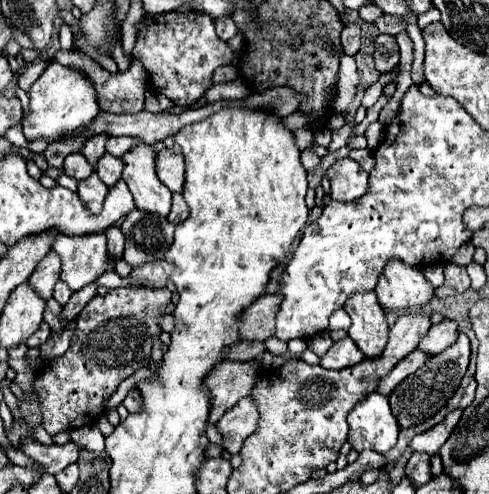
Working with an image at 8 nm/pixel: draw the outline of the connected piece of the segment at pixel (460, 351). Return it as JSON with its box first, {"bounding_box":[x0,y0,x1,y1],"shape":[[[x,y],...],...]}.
{"bounding_box":[390,332,470,428],"shape":[[[460,332],[458,340],[450,348],[446,348],[444,352],[436,356],[430,356],[428,362],[420,370],[416,370],[412,378],[404,378],[392,390],[390,406],[392,406],[392,414],[396,416],[398,424],[402,428],[410,428],[434,416],[452,398],[452,392],[456,392],[456,388],[460,386],[460,380],[466,374],[468,362],[470,362],[470,340],[464,332]]]}

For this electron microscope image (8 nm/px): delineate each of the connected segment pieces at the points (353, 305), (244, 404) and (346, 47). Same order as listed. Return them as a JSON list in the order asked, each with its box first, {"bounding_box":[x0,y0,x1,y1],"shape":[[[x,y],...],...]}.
[{"bounding_box":[344,292,388,358],"shape":[[[360,292],[356,296],[350,296],[344,308],[352,318],[348,336],[356,342],[366,358],[378,358],[386,348],[388,324],[382,306],[376,300],[376,294]]]},{"bounding_box":[216,396,258,454],"shape":[[[246,396],[234,408],[230,408],[220,422],[216,422],[224,450],[228,450],[230,454],[238,454],[248,434],[256,430],[256,424],[258,424],[258,412],[254,400]]]},{"bounding_box":[340,24,361,56],"shape":[[[348,24],[344,26],[342,34],[340,34],[340,42],[342,42],[342,50],[348,52],[350,56],[354,56],[360,49],[359,35],[361,30],[356,24]]]}]

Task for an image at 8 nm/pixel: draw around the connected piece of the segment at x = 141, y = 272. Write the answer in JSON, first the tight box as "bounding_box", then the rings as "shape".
{"bounding_box":[128,260,176,288],"shape":[[[154,260],[154,262],[146,262],[142,266],[134,266],[128,278],[132,282],[140,282],[150,288],[166,288],[166,282],[170,280],[174,268],[176,266],[168,264],[166,260]]]}

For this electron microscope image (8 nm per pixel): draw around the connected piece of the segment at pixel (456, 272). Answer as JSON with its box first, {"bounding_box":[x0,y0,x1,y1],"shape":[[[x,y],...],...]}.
{"bounding_box":[434,264,470,298],"shape":[[[448,264],[444,266],[444,284],[434,290],[438,298],[448,298],[454,294],[462,294],[470,288],[470,278],[466,274],[464,266],[458,264]]]}

